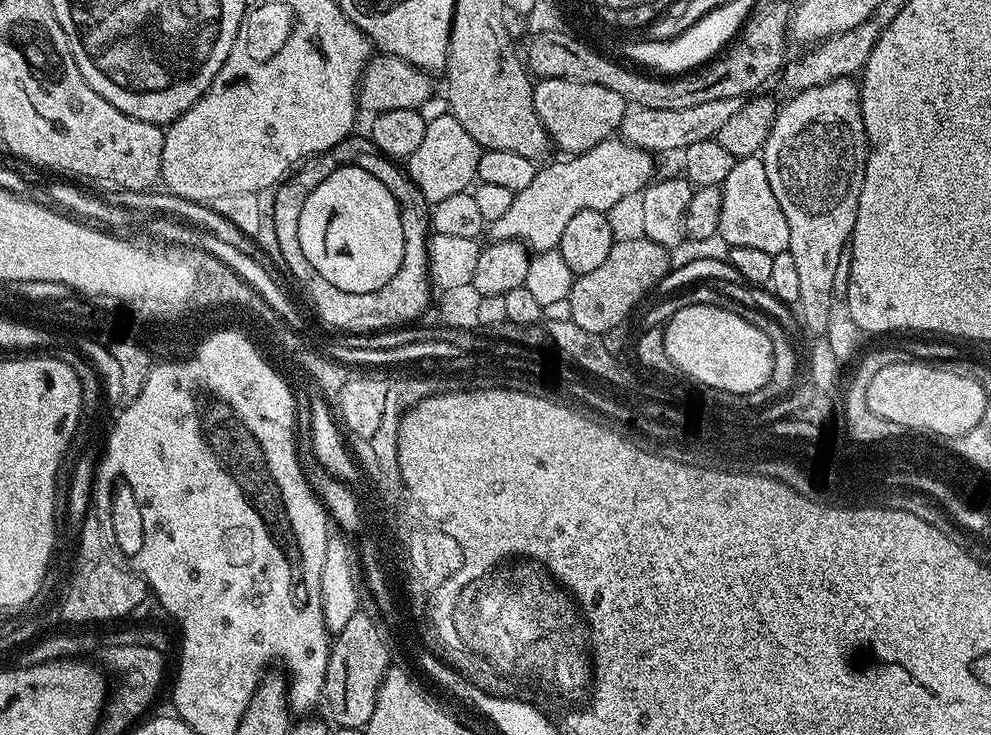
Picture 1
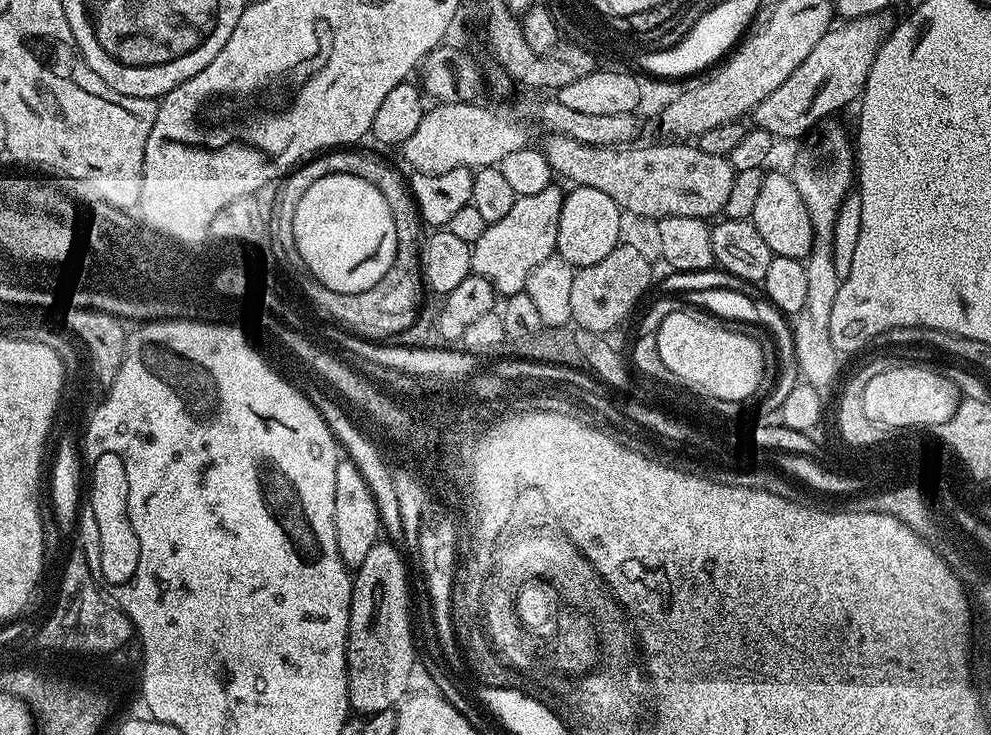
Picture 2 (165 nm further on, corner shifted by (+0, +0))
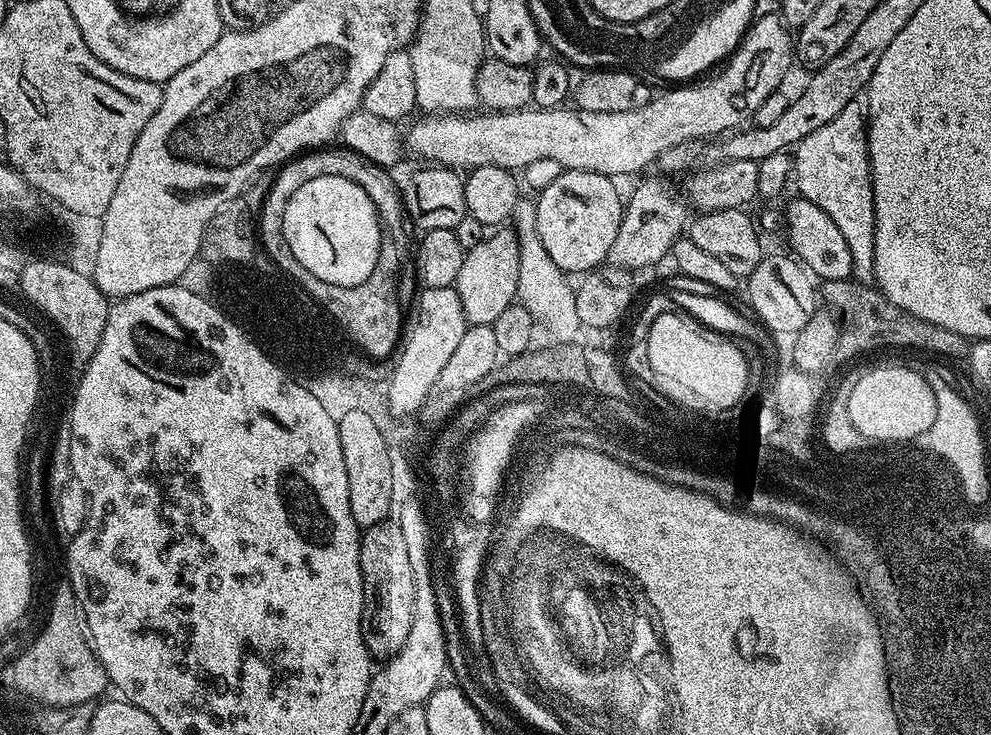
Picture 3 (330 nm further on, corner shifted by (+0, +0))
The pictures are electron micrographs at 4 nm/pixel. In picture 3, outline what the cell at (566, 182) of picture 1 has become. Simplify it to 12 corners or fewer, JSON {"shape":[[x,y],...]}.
{"shape":[[496,230],[467,249],[454,285],[469,324],[517,299],[519,239]]}

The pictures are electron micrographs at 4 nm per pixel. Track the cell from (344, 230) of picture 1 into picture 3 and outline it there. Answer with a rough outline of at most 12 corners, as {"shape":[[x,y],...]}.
{"shape":[[310,178],[282,228],[334,286],[366,282],[382,225],[362,186]]}

